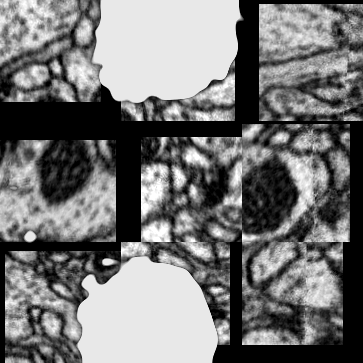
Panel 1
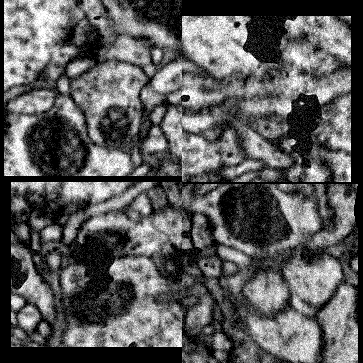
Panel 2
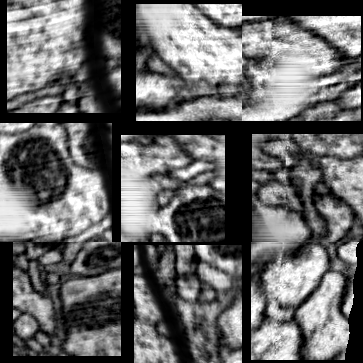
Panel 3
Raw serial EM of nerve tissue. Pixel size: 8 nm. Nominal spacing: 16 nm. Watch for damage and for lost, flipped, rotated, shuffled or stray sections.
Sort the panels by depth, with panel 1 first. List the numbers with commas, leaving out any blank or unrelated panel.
1, 3, 2

